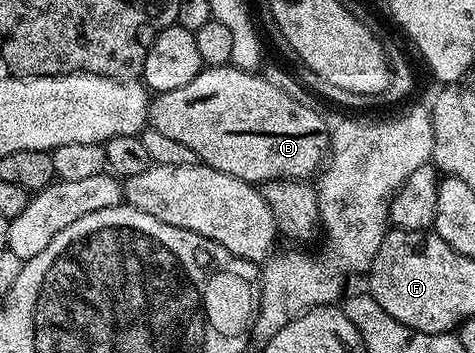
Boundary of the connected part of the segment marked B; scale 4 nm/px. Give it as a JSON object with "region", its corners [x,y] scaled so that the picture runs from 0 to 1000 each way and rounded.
{"region":[[[484,181],[440,187],[406,215],[389,249],[364,249],[364,261],[326,266],[314,289],[314,357],[415,431],[425,467],[505,504],[512,516],[638,516],[661,507],[691,445],[693,346],[688,357],[686,340],[667,314],[653,312],[621,275],[619,263],[602,266],[592,261],[592,249],[575,249],[560,215],[526,198],[503,198]]]}

